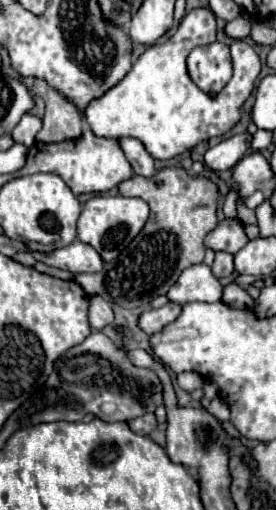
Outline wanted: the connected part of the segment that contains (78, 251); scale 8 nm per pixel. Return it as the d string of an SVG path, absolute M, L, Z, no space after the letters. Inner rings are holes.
M72 241L72 245L66 245L62 249L56 249L52 253L32 253L36 261L42 261L46 265L66 269L72 273L96 273L102 269L104 261L98 255L98 251L82 241Z

